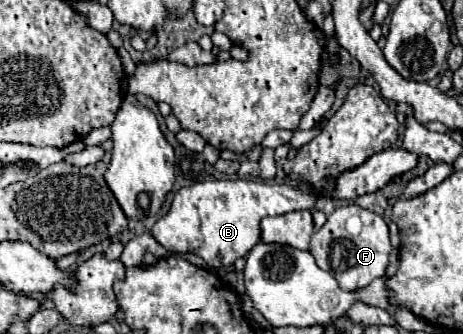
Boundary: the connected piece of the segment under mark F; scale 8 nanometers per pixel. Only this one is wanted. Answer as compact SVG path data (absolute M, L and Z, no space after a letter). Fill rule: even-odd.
M359 205L339 207L329 215L327 223L313 233L309 251L321 269L331 271L335 275L343 291L357 291L361 287L367 287L373 279L385 275L389 265L389 253L391 253L389 227L377 213L367 211ZM351 219L359 219L361 223L359 231L349 229Z

